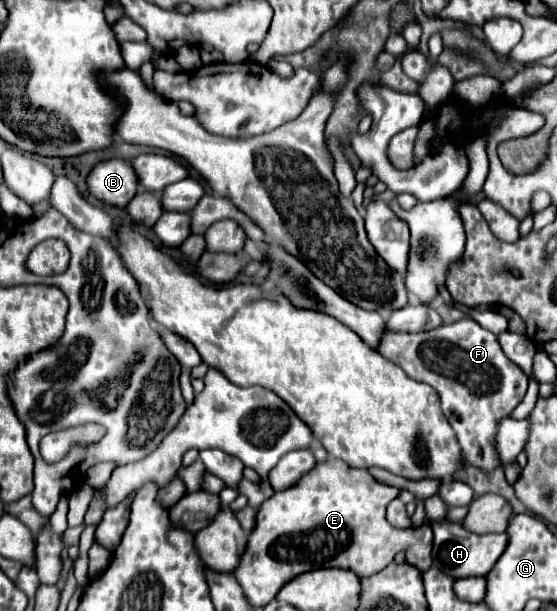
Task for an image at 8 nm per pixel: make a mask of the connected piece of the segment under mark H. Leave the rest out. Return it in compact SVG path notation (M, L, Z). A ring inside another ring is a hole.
M430 521L434 531L434 549L432 549L432 565L440 567L446 575L458 577L482 577L486 575L498 557L504 553L508 545L506 533L490 533L490 535L476 535L466 531L460 523L450 521Z

